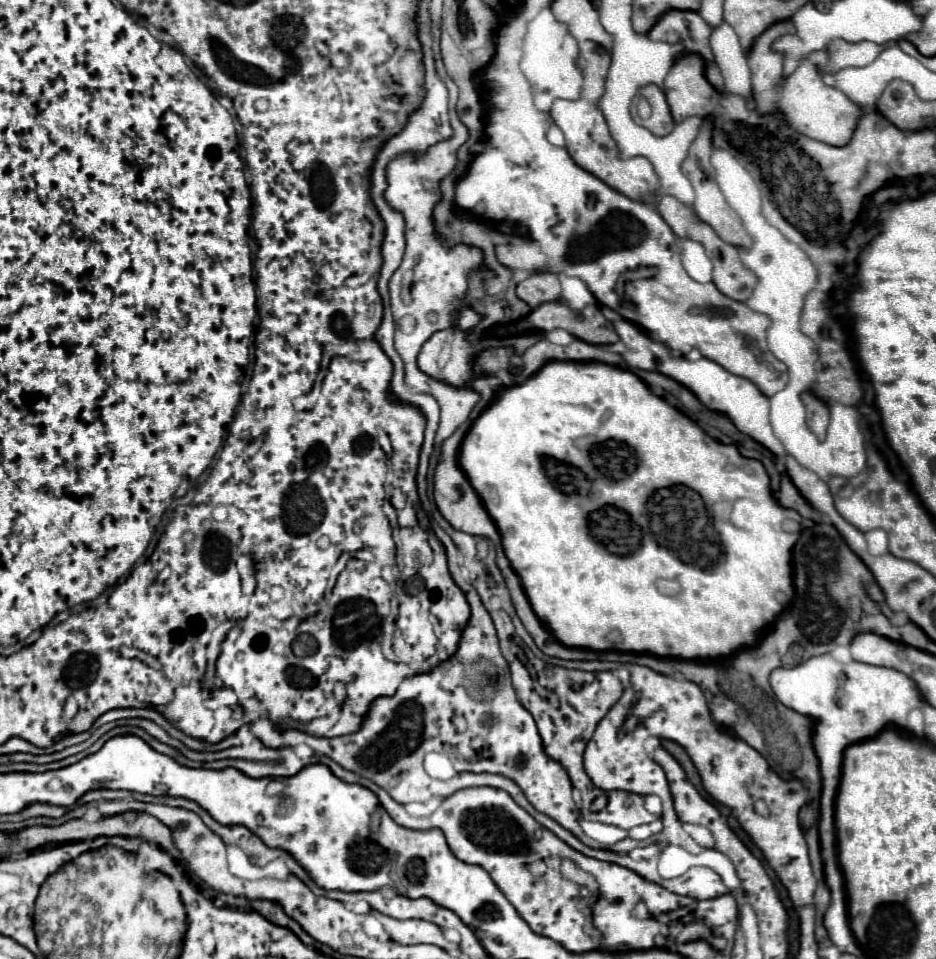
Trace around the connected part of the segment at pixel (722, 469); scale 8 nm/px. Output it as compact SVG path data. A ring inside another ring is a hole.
M550 361L550 365L538 369L538 373L524 383L502 391L494 399L494 405L484 409L462 439L458 461L470 485L480 495L486 511L494 517L494 523L502 533L506 557L522 579L522 587L534 613L566 647L584 647L594 651L618 649L678 659L730 657L734 651L754 645L760 631L774 623L794 595L790 577L790 547L796 543L802 527L810 521L800 517L794 509L784 509L778 501L774 501L770 479L766 477L766 469L760 461L746 459L744 463L736 445L724 445L712 439L676 407L656 397L646 383L628 369L614 365L578 365L578 361ZM576 439L582 439L584 445L576 445ZM600 457L610 457L610 465ZM666 581L676 581L680 593L684 591L684 599L676 599Z

